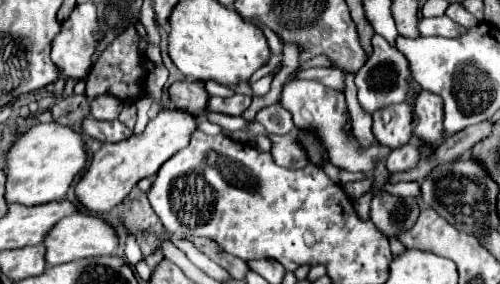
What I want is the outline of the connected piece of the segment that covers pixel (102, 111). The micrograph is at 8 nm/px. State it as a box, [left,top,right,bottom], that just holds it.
[90,95,122,121]

